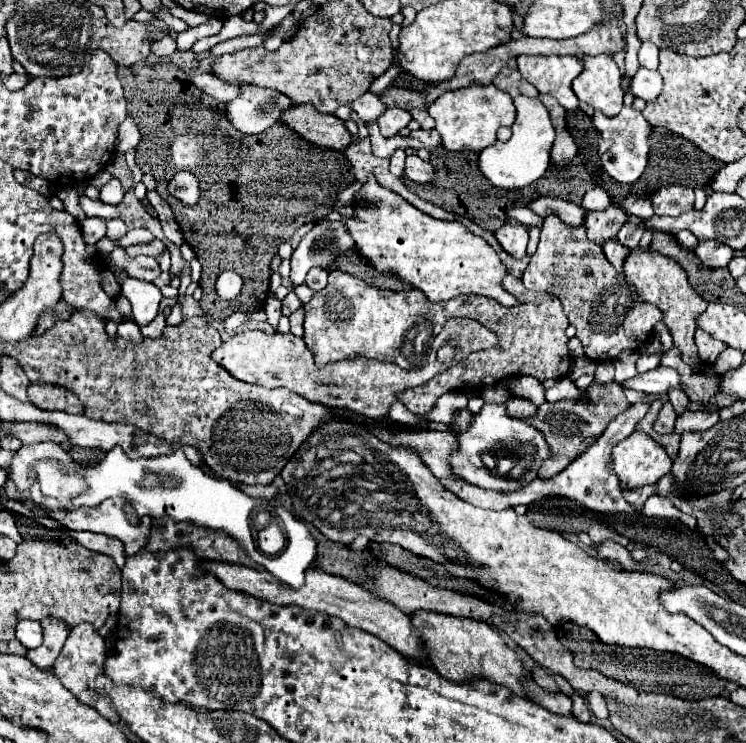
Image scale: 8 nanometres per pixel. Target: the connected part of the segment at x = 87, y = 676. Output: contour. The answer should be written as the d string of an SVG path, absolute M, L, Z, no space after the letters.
M83 622L83 624L79 624L79 626L75 626L71 630L71 634L69 634L69 638L67 638L67 642L65 642L65 646L63 646L57 662L55 662L55 666L53 666L53 674L75 696L79 696L79 698L83 696L83 702L85 704L93 706L101 716L109 718L113 724L119 724L119 718L113 712L113 706L111 706L109 698L107 696L97 696L95 690L91 690L89 684L87 684L91 678L103 674L103 660L105 660L105 640L103 640L103 636L91 624Z

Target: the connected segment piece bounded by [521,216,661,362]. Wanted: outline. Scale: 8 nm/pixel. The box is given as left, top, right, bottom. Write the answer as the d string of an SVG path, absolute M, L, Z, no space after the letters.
M555 216L545 218L537 252L531 256L521 280L525 288L551 292L563 302L563 310L569 316L569 324L577 330L585 356L595 362L613 360L623 350L639 350L661 320L659 308L635 302L635 286L627 286L623 272L615 274L603 250L587 238L585 226L567 226Z

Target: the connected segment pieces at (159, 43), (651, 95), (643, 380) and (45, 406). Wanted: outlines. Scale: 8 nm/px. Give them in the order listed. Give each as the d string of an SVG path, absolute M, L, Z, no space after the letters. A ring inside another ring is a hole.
M163 36L151 42L151 52L157 56L171 56L177 50L173 36Z
M639 68L639 72L633 76L633 82L631 82L631 94L635 98L643 98L645 102L655 100L661 88L663 88L663 80L659 78L657 70Z
M657 366L649 372L637 374L631 380L625 380L623 388L631 388L637 392L645 392L645 394L659 394L659 392L669 392L671 388L681 388L681 382L679 382L677 370Z
M31 382L27 394L29 394L29 400L41 410L49 410L49 412L61 410L61 412L69 412L69 414L85 414L83 412L85 406L79 402L79 398L63 386Z

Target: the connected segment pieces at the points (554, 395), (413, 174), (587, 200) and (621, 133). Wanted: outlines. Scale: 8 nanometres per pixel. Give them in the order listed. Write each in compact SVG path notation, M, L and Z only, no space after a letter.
M561 378L561 380L557 380L557 384L553 388L545 390L545 400L547 402L557 402L557 400L563 400L563 398L567 398L567 400L583 398L579 388L569 378Z
M407 156L403 178L409 178L413 182L429 182L433 178L433 166L419 156Z
M593 188L585 194L581 206L585 210L605 210L605 208L609 208L609 204L611 204L611 200L609 200L607 192L603 188Z
M623 108L615 118L607 118L599 112L593 114L593 124L595 128L601 132L601 136L613 142L613 146L601 156L601 164L605 168L605 172L615 178L617 182L623 184L631 184L636 182L645 172L647 166L647 158L649 158L649 134L651 134L651 124L643 118L641 112L633 110L633 108Z

